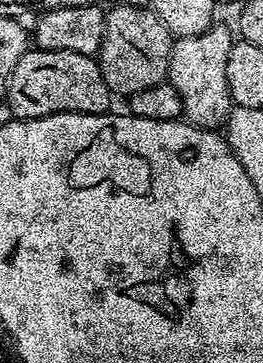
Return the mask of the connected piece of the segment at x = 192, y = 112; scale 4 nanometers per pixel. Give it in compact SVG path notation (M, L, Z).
M221 22L214 23L212 28L198 36L174 39L167 83L179 90L184 119L196 128L217 130L229 119L234 103L227 90L227 54L231 54L233 43L234 29L232 32Z

